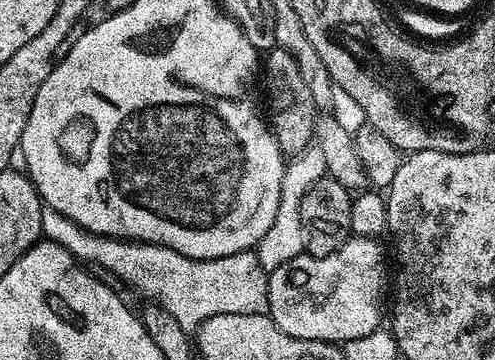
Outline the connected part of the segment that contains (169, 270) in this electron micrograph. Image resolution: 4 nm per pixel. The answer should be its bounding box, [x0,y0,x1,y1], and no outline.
[42,208,268,331]

